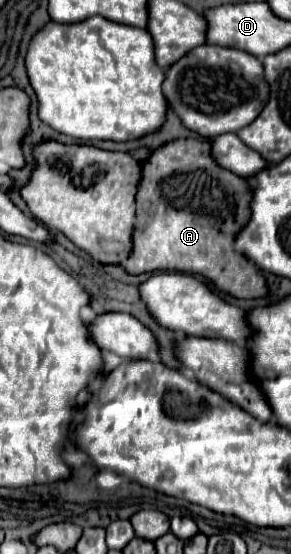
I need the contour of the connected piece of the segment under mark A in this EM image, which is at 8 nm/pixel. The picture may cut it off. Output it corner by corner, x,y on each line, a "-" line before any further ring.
197,138
171,140
165,146
157,148
141,164
141,180
137,184
135,194
137,216
135,216
133,246
129,258
121,262
121,268
127,274
141,274
141,272
197,274
211,280
217,290
227,292
235,298
261,298
267,294
265,278
255,268
255,264
251,264
243,254
235,252
231,242
233,236
249,218
247,210
251,196
247,182
237,174
233,174
233,186
231,186
231,172
211,160
207,144
209,140
197,140

